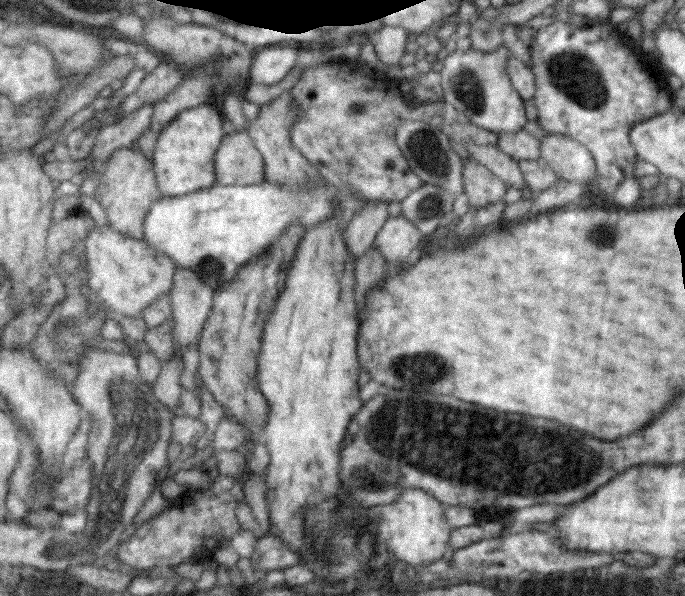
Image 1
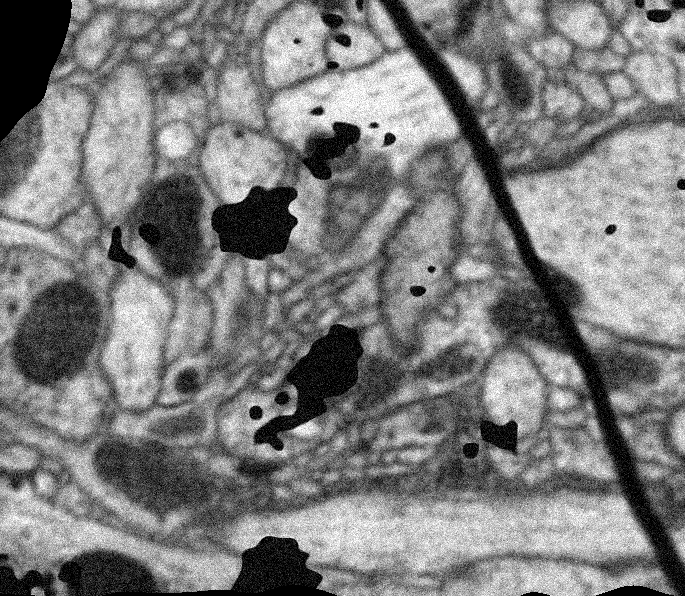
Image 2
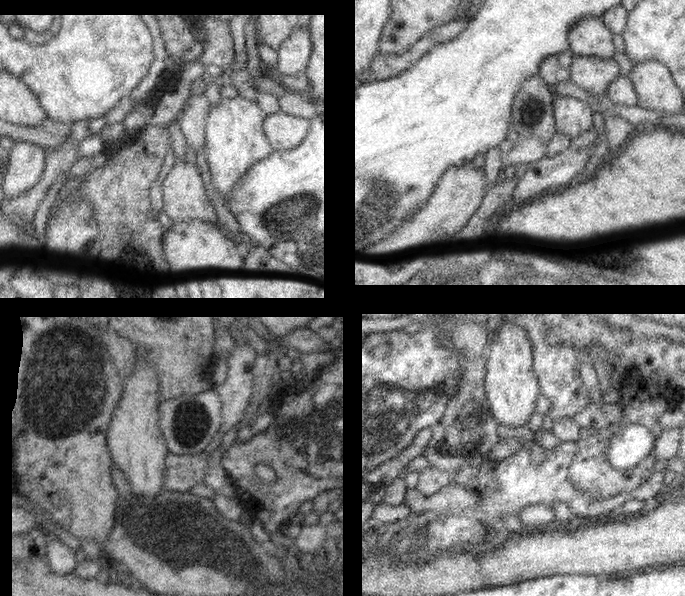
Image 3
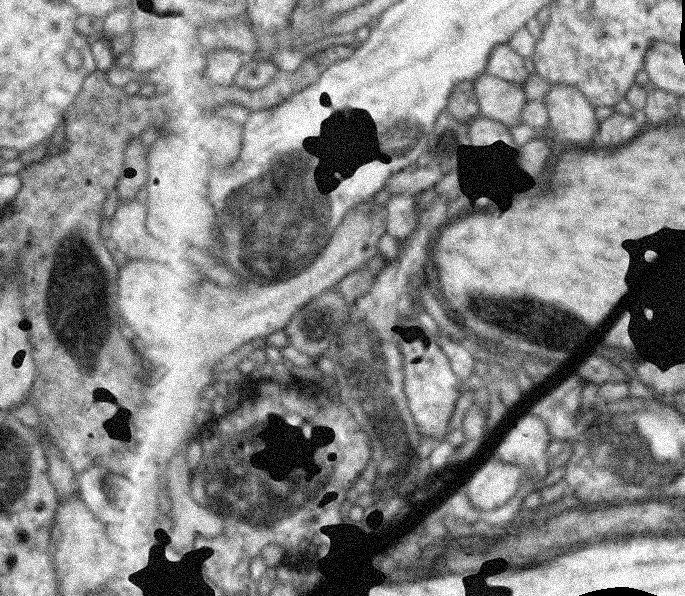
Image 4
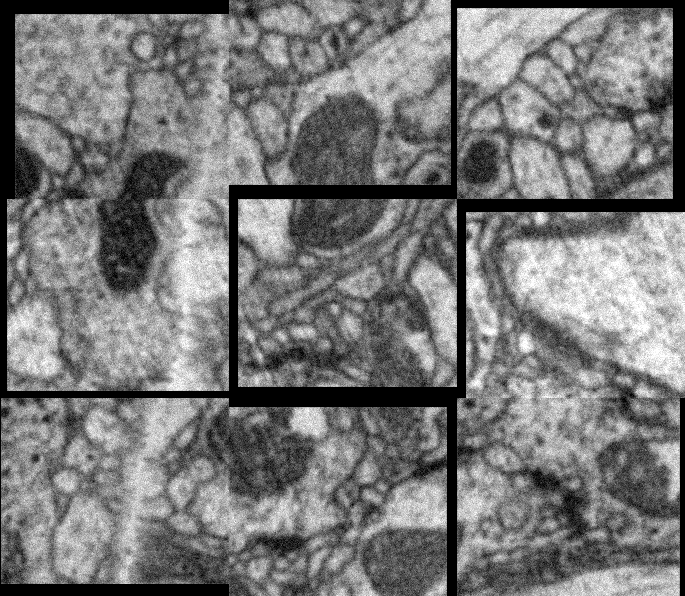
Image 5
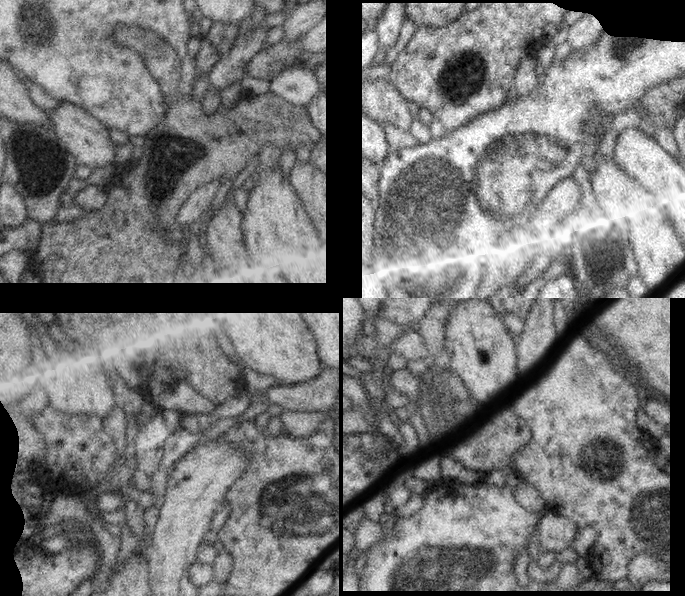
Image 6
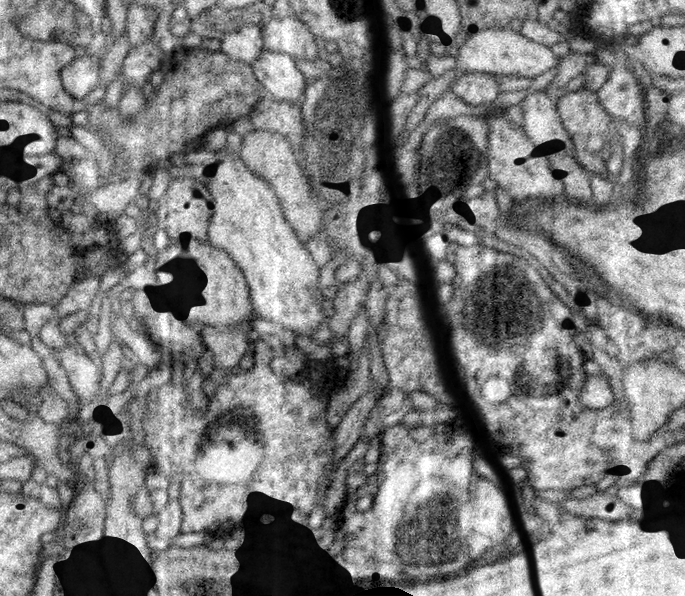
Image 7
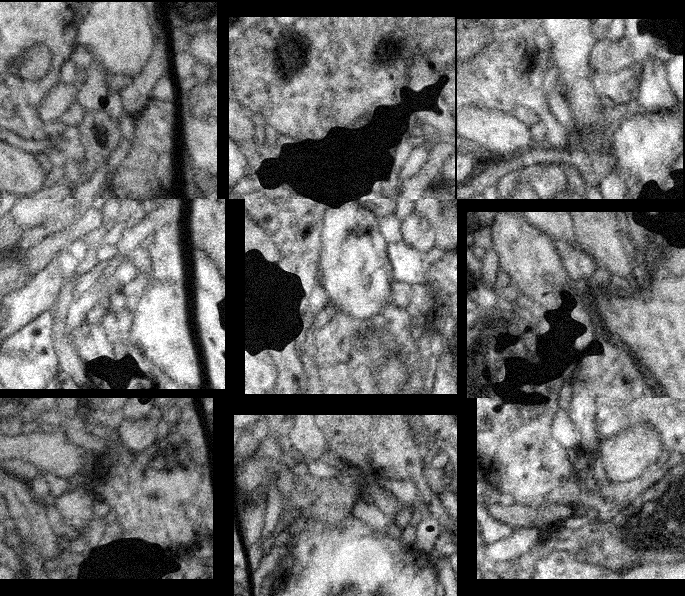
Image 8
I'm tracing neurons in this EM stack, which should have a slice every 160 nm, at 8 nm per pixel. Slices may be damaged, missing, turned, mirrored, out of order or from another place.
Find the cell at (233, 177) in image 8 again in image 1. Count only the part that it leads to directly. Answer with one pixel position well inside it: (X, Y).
(271, 66)

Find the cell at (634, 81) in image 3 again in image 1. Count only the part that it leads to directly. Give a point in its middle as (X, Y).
(568, 160)

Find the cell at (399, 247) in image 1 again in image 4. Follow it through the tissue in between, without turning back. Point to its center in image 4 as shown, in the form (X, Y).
(216, 321)

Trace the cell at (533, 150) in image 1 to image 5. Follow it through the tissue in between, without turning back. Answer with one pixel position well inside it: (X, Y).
(524, 110)

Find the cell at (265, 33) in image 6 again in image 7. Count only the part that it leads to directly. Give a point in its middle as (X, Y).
(144, 60)

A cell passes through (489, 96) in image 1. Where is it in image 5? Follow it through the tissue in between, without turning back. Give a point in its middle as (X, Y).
(540, 72)

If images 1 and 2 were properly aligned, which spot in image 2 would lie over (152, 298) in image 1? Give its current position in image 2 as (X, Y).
(262, 177)

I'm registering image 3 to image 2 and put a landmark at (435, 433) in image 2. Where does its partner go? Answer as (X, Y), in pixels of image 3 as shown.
(446, 457)

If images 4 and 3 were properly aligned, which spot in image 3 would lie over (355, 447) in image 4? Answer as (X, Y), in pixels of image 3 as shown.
(426, 405)

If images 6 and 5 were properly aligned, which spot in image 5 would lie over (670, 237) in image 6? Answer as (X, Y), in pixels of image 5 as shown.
(555, 170)

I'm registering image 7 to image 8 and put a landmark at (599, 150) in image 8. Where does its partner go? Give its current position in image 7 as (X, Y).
(623, 75)

